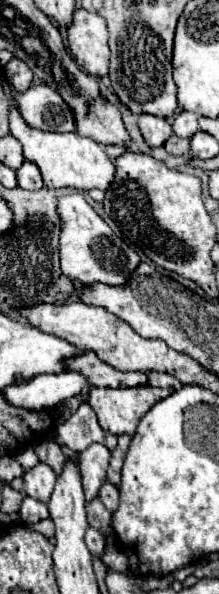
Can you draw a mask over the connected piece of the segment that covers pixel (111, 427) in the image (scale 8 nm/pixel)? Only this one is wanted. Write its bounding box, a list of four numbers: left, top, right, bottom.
[89,384,173,436]

